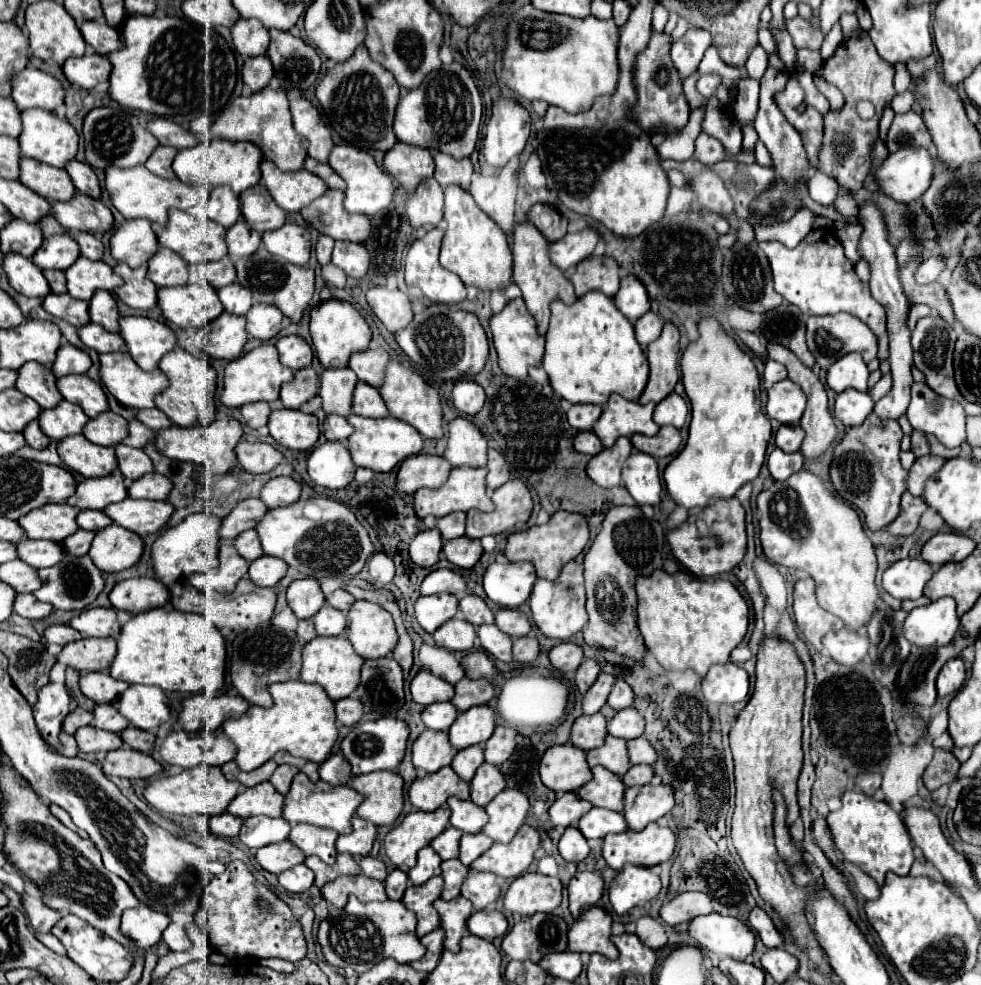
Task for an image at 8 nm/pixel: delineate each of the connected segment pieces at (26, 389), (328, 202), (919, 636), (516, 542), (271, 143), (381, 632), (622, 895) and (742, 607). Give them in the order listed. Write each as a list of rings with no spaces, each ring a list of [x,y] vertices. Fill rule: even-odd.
[[[29,362],[19,370],[17,390],[33,398],[43,410],[55,408],[63,400],[57,388],[57,378],[51,372],[51,368],[37,364],[37,362]]]
[[[327,190],[319,200],[301,210],[309,226],[333,240],[365,242],[371,232],[371,222],[365,214],[349,214],[343,208],[345,194],[341,190]]]
[[[941,598],[927,606],[913,608],[903,622],[905,638],[921,648],[947,646],[959,628],[953,598]]]
[[[559,510],[559,512],[555,512],[555,514],[551,516],[551,520],[549,520],[547,524],[533,526],[533,528],[529,528],[529,530],[511,534],[511,536],[507,538],[507,546],[505,546],[503,554],[505,554],[511,562],[519,562],[519,560],[531,562],[531,564],[535,566],[539,578],[555,580],[555,578],[559,576],[561,568],[583,552],[583,548],[587,546],[587,542],[589,542],[589,524],[587,524],[585,516]]]
[[[269,86],[251,96],[235,98],[231,106],[213,122],[211,132],[227,140],[249,140],[249,142],[261,144],[265,158],[269,158],[271,162],[275,162],[277,168],[287,172],[301,170],[307,158],[309,142],[301,134],[297,134],[293,128],[287,94],[283,90],[273,90]]]
[[[357,600],[347,614],[347,638],[361,658],[383,658],[399,640],[391,614],[365,600]]]
[[[625,866],[609,886],[611,906],[617,914],[627,914],[633,906],[653,900],[661,890],[657,874],[643,866]]]
[[[665,570],[651,572],[651,576],[637,578],[637,616],[639,616],[639,630],[645,638],[645,646],[655,654],[657,662],[665,670],[687,670],[693,668],[699,676],[705,676],[709,666],[729,662],[731,650],[743,640],[749,624],[749,608],[737,588],[725,580],[699,580],[689,572],[675,572],[667,574]]]

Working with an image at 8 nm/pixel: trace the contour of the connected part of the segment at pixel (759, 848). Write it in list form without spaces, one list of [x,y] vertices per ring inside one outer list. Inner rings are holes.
[[[765,636],[757,652],[757,682],[747,706],[737,714],[737,720],[729,732],[731,752],[735,760],[735,812],[731,838],[733,844],[757,882],[757,888],[765,902],[769,902],[781,918],[789,924],[799,946],[807,950],[807,944],[817,946],[811,928],[805,920],[805,906],[811,896],[811,888],[795,886],[785,862],[779,858],[773,840],[773,798],[771,790],[779,788],[785,796],[789,814],[787,820],[793,824],[799,818],[797,804],[797,776],[803,764],[801,750],[801,710],[805,692],[805,668],[799,660],[795,646],[779,636]]]

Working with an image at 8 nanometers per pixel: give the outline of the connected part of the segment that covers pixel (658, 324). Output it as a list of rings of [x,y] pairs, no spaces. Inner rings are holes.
[[[647,312],[645,316],[641,316],[637,322],[635,322],[635,332],[637,332],[637,342],[641,344],[641,348],[645,350],[649,342],[657,340],[659,334],[661,334],[661,328],[663,328],[663,322],[659,320],[659,316],[655,312]]]

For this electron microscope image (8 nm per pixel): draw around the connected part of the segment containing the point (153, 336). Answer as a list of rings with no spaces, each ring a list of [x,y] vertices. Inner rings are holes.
[[[125,316],[121,318],[121,336],[125,340],[127,352],[143,370],[155,370],[159,360],[177,348],[175,332],[153,318]]]

